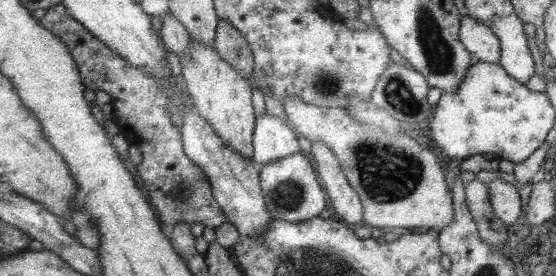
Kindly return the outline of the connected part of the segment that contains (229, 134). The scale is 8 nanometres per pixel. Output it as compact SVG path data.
M190 39L183 54L179 55L182 81L187 95L196 111L213 126L230 149L249 160L252 157L253 127L256 117L252 111L251 87L242 74L228 65L215 50L215 47L199 44Z

